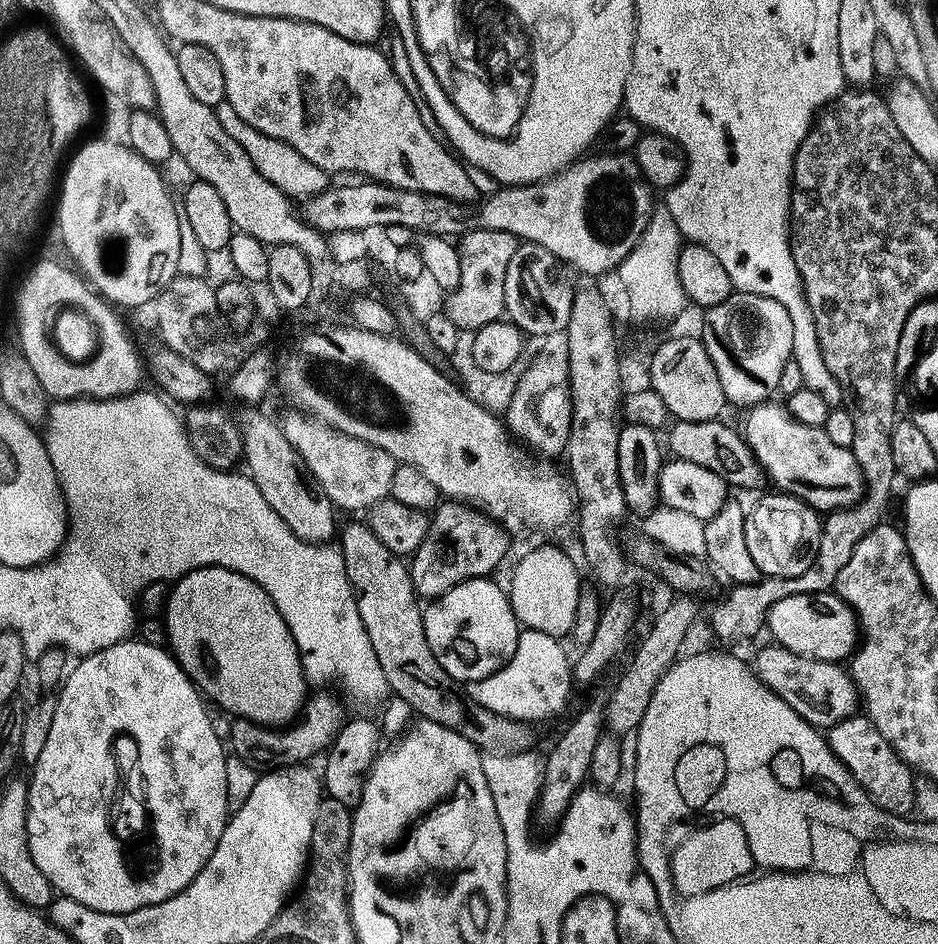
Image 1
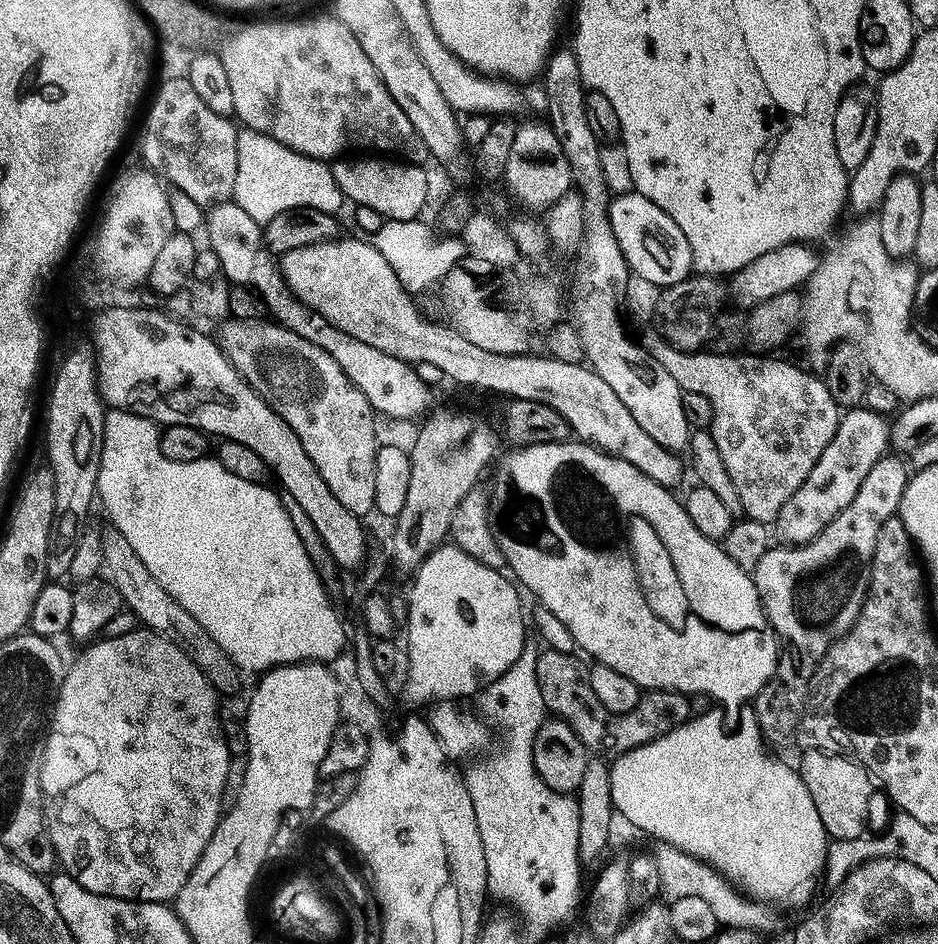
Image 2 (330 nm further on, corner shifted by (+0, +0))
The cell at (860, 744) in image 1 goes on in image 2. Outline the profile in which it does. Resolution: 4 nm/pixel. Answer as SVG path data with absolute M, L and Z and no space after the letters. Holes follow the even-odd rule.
M808 750L803 753L800 764L798 763L798 771L800 776L804 779L806 790L810 790L810 798L814 798L814 806L818 809L818 818L822 818L822 826L827 830L829 837L832 840L859 840L865 835L864 827L868 824L868 807L872 804L872 784L874 788L874 780L870 775L868 769L862 767L861 764L856 763L855 760L835 752L817 752L815 750Z

